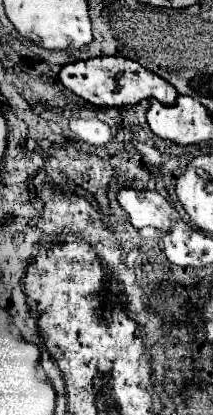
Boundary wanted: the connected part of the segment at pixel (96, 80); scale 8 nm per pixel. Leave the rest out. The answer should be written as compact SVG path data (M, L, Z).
M107 56L107 58L89 58L83 62L73 62L61 68L59 80L65 88L69 88L79 98L95 104L95 106L127 106L137 104L145 98L155 98L167 106L177 100L177 90L159 78L155 72L145 70L141 64L123 58L123 56Z

